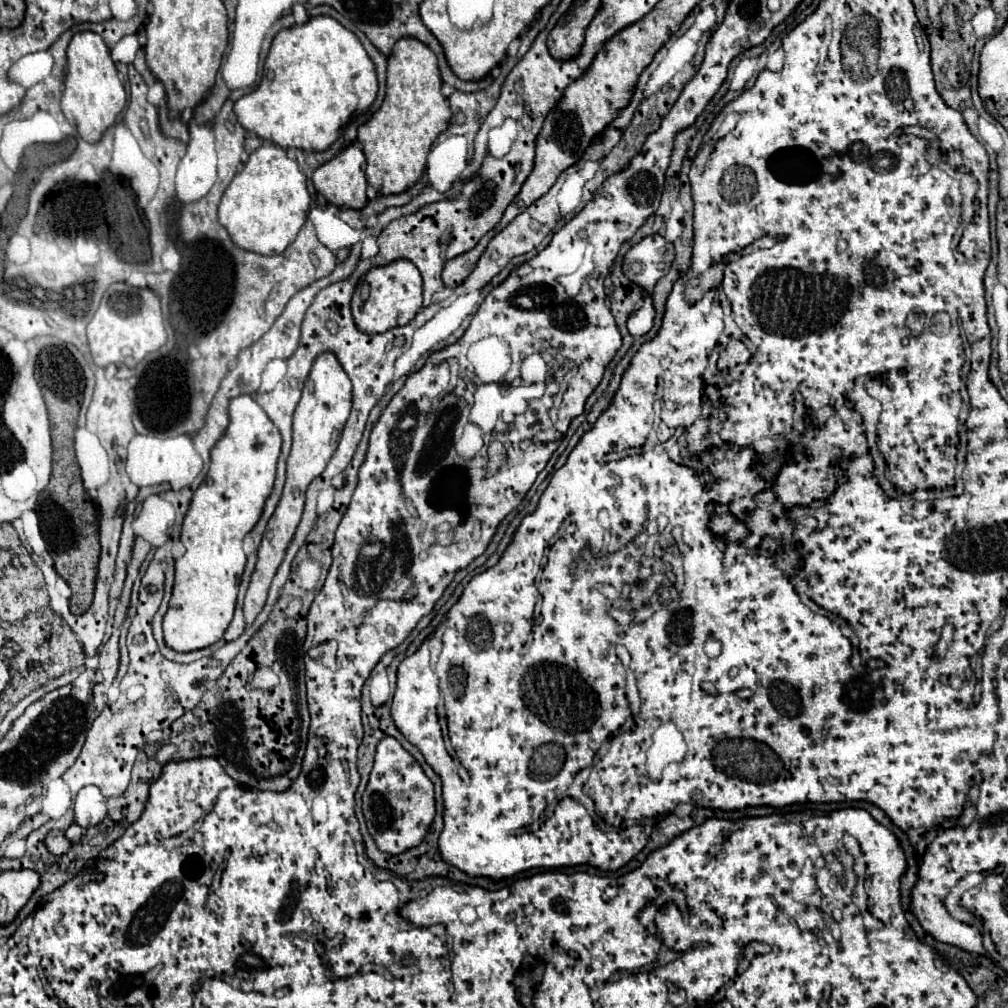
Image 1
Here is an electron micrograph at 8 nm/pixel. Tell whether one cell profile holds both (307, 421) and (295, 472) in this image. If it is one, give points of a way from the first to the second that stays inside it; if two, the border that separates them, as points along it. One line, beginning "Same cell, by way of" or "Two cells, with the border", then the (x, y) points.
Same cell, by way of (306, 448)

